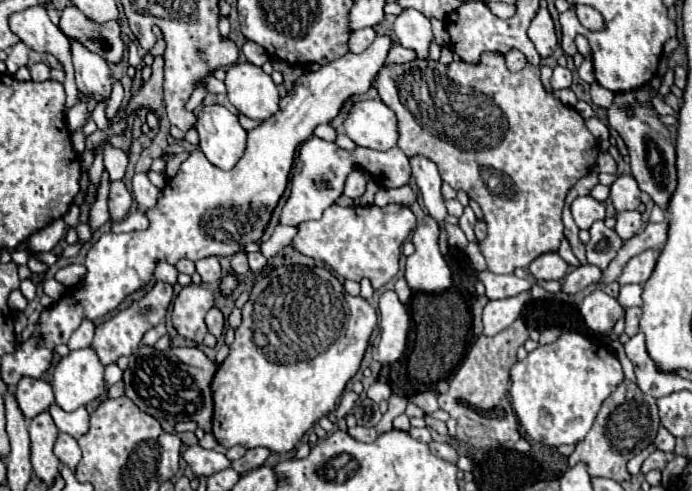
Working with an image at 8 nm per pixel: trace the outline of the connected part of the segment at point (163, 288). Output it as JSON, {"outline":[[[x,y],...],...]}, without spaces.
{"outline":[[[156,282],[156,286],[144,294],[144,298],[132,302],[130,308],[124,308],[120,310],[118,314],[114,314],[112,318],[108,318],[104,324],[98,324],[96,326],[96,334],[94,334],[94,342],[92,342],[92,348],[94,352],[98,354],[98,360],[108,366],[108,364],[114,364],[120,356],[132,356],[136,350],[138,350],[138,344],[142,340],[142,336],[158,326],[166,312],[168,312],[168,306],[172,302],[172,286],[170,284],[164,284],[164,282]]]}

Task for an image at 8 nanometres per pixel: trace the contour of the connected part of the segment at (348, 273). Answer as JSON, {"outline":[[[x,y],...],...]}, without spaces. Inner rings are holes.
{"outline":[[[332,204],[324,210],[320,220],[304,222],[298,226],[298,234],[292,240],[292,248],[304,256],[310,256],[318,262],[324,262],[332,272],[342,276],[344,280],[354,280],[360,282],[362,278],[368,278],[372,282],[372,288],[378,290],[384,284],[388,284],[396,274],[398,274],[398,258],[404,240],[416,226],[416,216],[408,206],[398,206],[398,204],[388,204],[384,208],[378,206],[348,206],[342,208],[338,204]]]}

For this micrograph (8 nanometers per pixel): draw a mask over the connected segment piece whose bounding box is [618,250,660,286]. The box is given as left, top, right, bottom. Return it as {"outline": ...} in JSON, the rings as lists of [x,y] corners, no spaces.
{"outline":[[[648,250],[648,252],[642,252],[640,256],[634,256],[622,270],[620,278],[618,278],[618,284],[620,286],[626,286],[626,284],[644,284],[650,274],[652,274],[652,268],[656,266],[656,256],[660,252],[658,250]]]}

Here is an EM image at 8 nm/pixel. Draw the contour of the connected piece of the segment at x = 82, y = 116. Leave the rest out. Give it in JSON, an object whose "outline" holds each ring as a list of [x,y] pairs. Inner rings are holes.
{"outline":[[[84,102],[84,104],[78,104],[78,106],[74,106],[74,108],[70,108],[68,118],[66,118],[66,124],[68,124],[70,132],[82,130],[84,124],[90,120],[90,116],[92,116],[92,114],[88,112],[88,104],[86,104],[86,102]]]}

